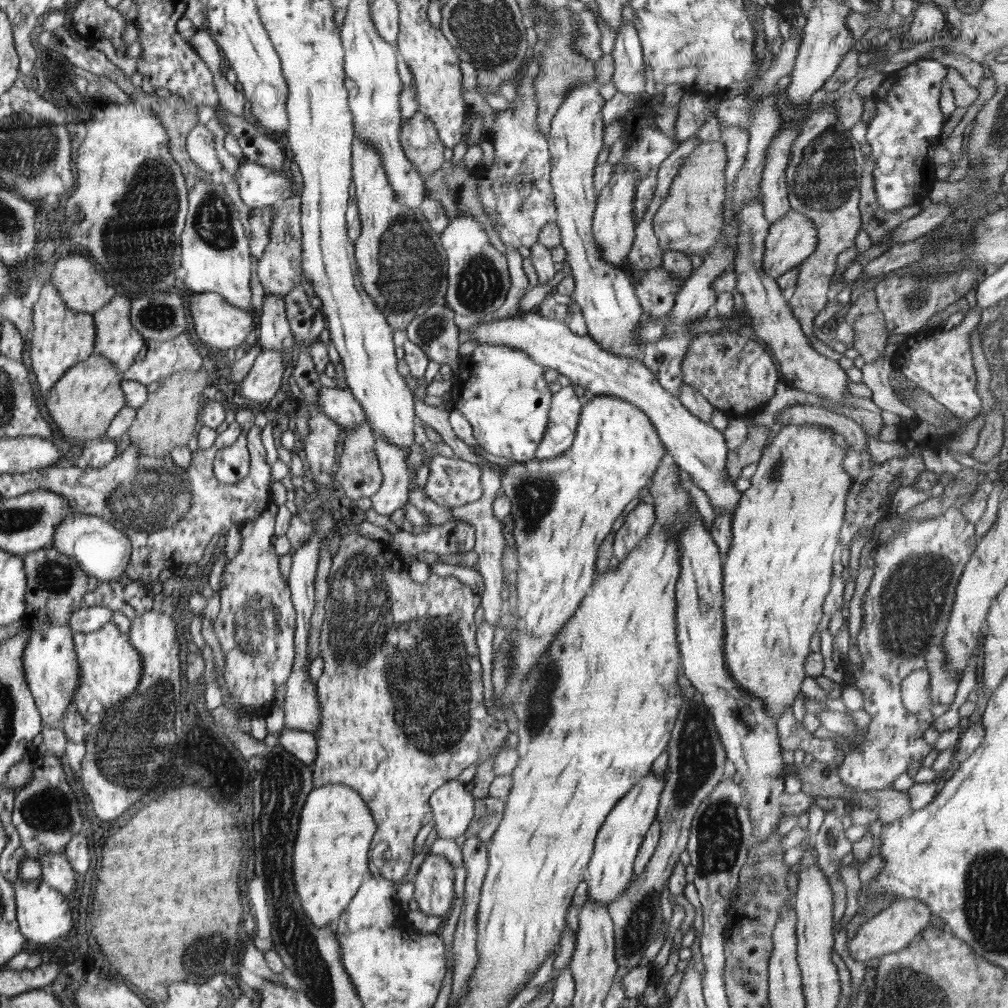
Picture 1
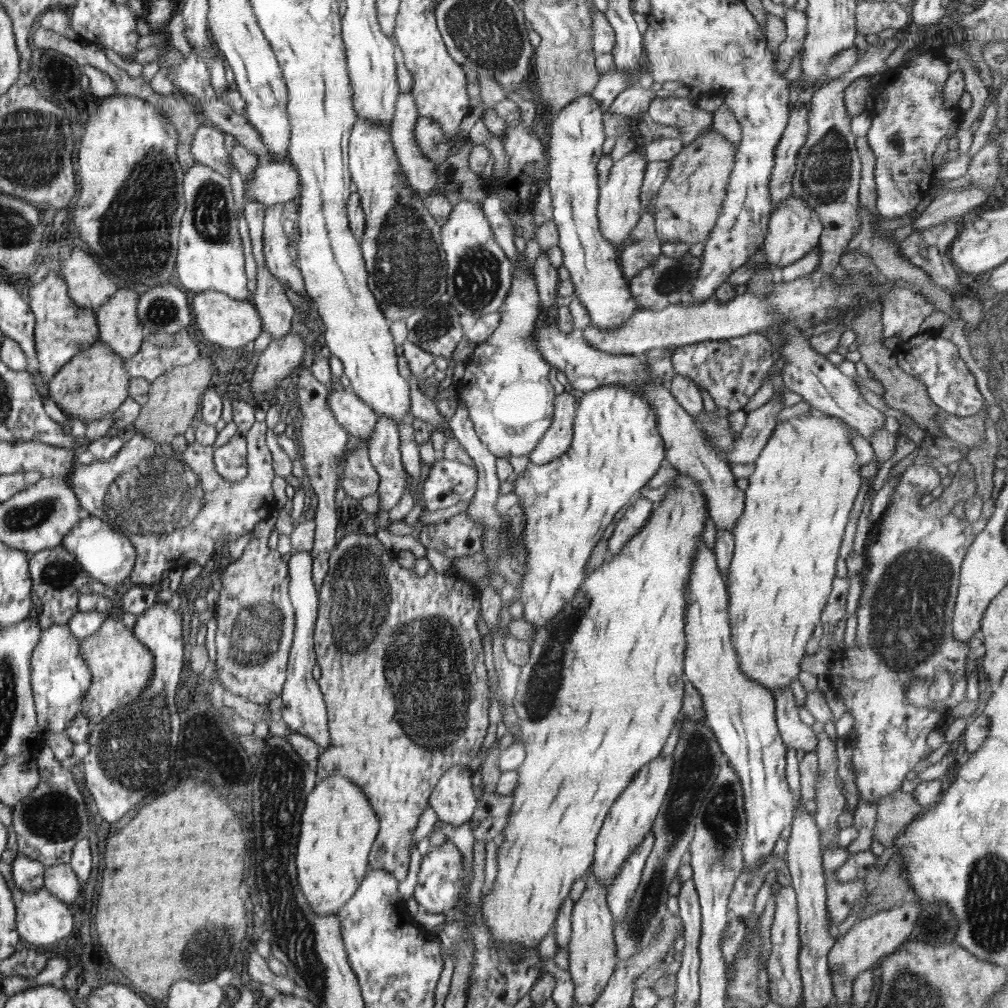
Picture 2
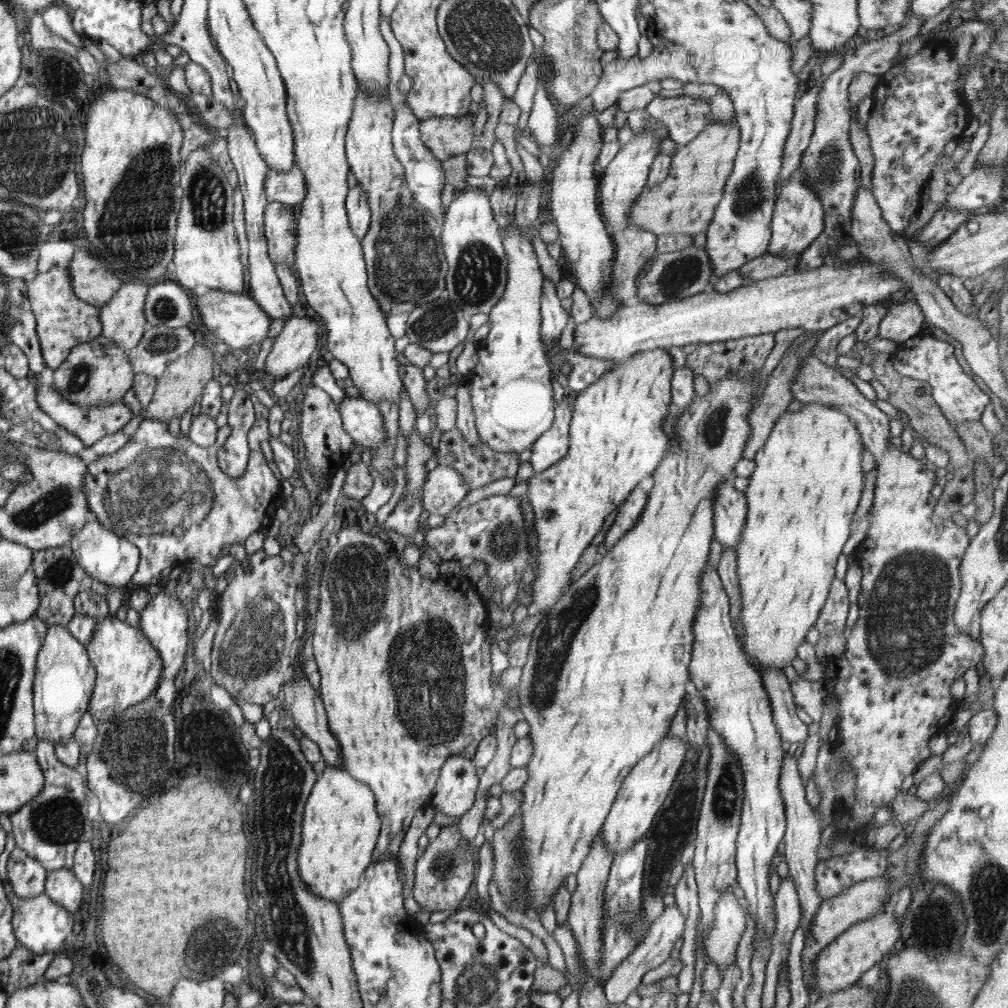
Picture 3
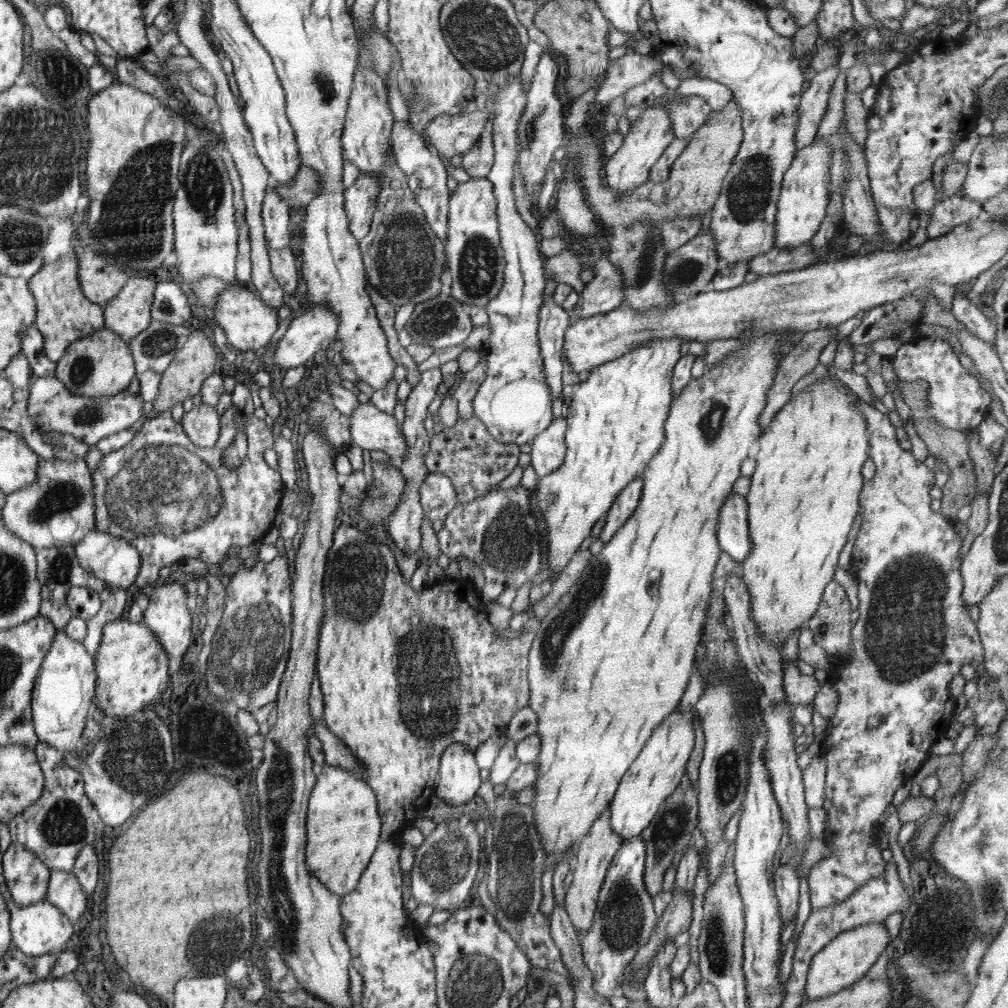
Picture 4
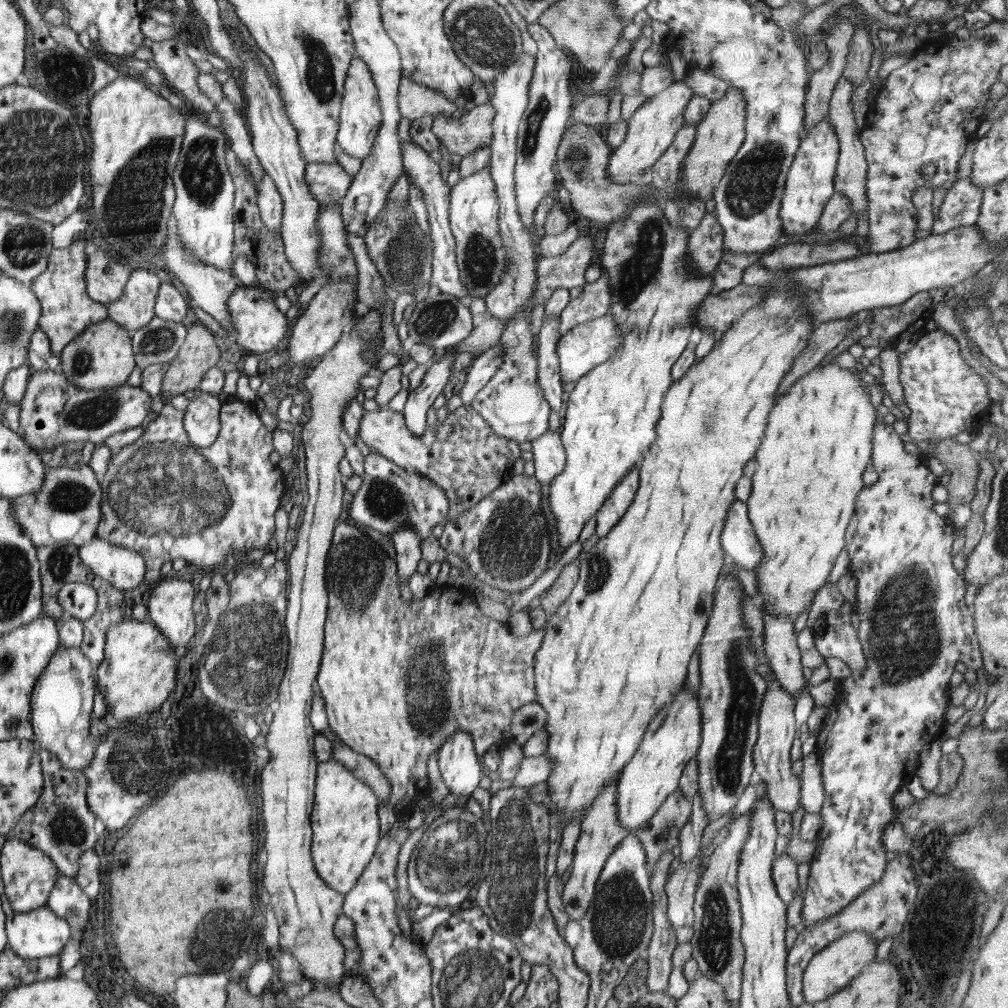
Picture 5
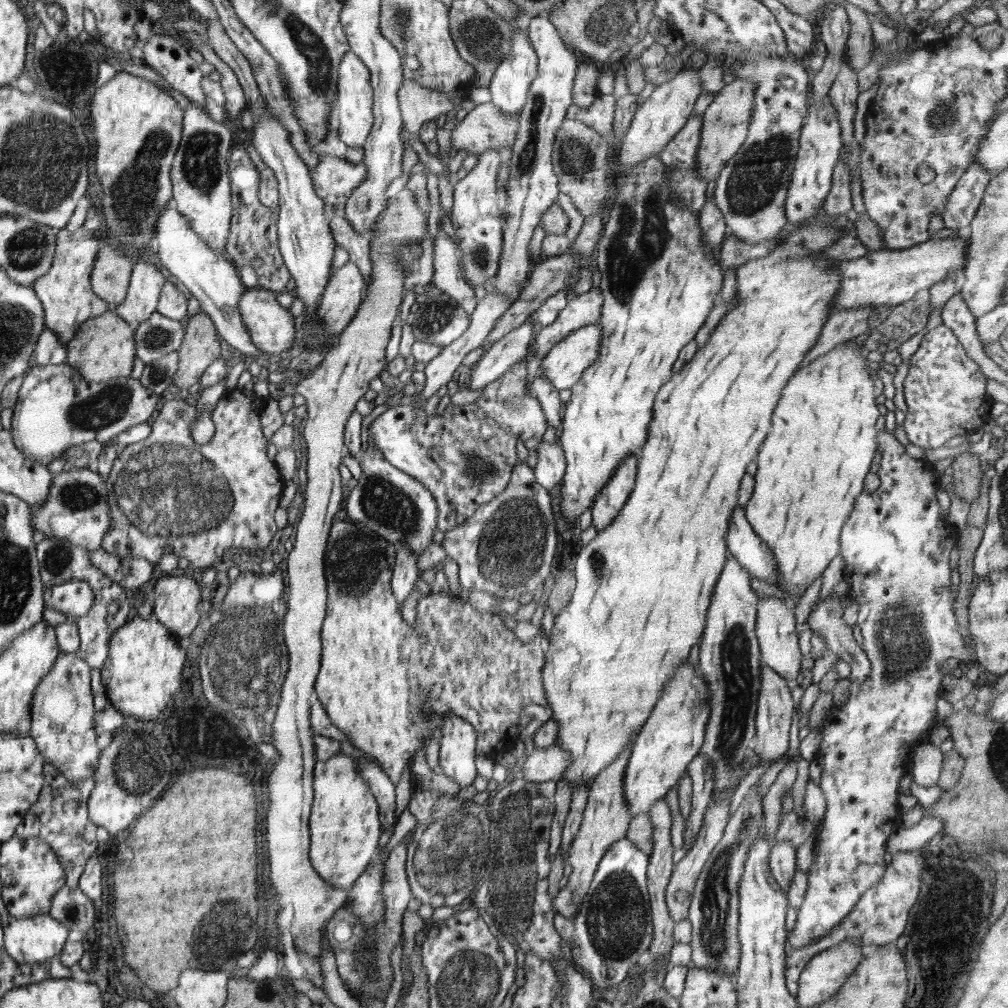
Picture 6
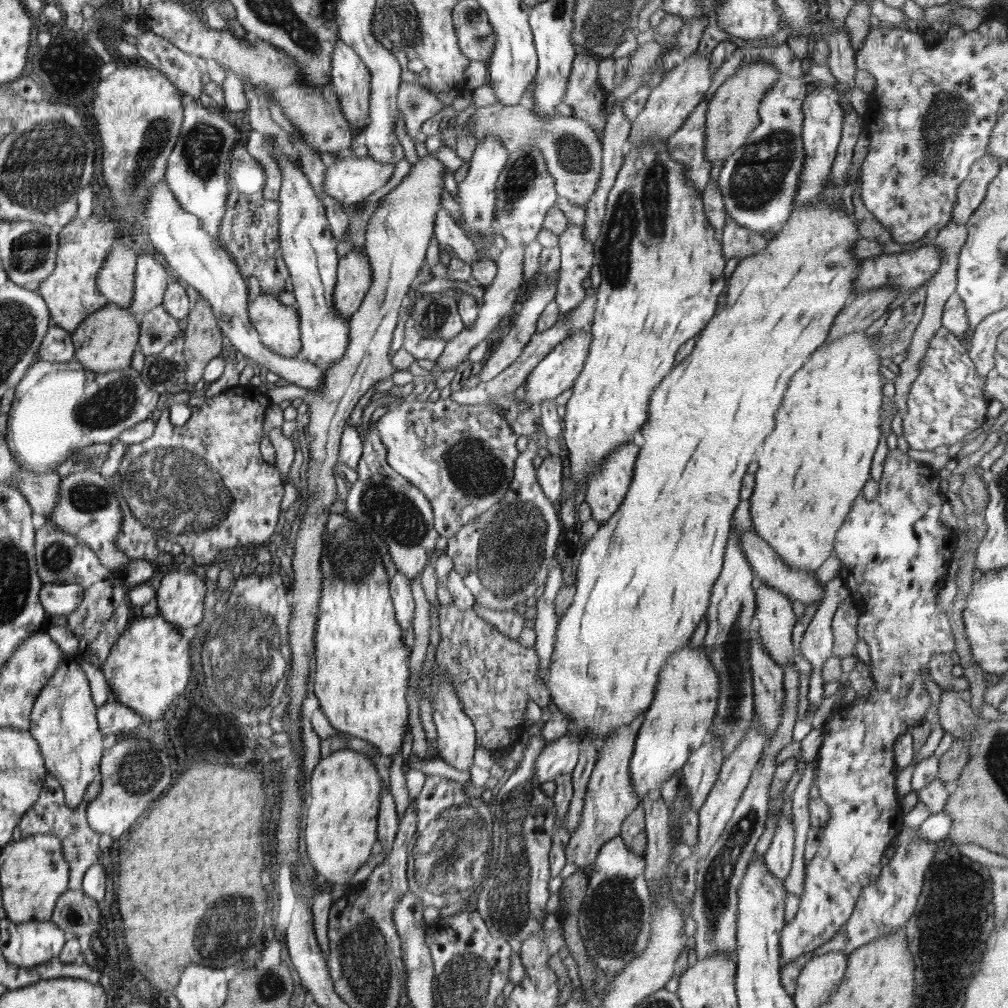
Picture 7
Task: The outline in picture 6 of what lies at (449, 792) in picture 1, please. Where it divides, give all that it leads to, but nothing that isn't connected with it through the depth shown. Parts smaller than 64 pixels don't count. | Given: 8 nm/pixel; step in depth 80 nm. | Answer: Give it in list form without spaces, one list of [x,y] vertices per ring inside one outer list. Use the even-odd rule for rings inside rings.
[[[452,713],[443,720],[441,734],[438,769],[462,787],[472,788],[477,773],[474,760],[478,756],[474,727]]]

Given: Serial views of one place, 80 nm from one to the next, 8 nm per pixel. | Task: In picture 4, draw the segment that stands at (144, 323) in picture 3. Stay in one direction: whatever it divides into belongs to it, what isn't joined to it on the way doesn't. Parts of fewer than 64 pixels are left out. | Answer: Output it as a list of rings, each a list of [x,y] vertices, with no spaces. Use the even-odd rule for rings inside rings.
[[[133,276],[128,280],[123,290],[104,308],[105,327],[127,342],[146,331],[154,322],[151,307],[154,306],[156,285],[149,277]]]

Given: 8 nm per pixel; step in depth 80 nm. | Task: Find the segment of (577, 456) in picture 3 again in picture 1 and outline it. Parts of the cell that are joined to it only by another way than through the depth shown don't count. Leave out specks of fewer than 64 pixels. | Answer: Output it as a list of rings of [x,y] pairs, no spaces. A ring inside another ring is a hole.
[[[594,395],[594,398],[590,398],[588,402],[584,402],[584,408],[582,408],[582,414],[580,414],[580,422],[578,422],[578,429],[576,430],[576,436],[574,438],[572,447],[568,449],[565,453],[559,454],[557,457],[552,457],[550,459],[532,459],[526,461],[525,463],[514,463],[513,465],[508,466],[499,466],[496,463],[492,464],[488,460],[481,457],[475,451],[470,449],[466,443],[462,442],[454,433],[452,426],[449,422],[450,412],[446,411],[442,407],[428,406],[424,404],[423,401],[416,402],[415,410],[416,417],[419,418],[424,425],[432,427],[434,431],[438,432],[442,438],[442,442],[447,451],[462,459],[463,461],[476,464],[479,467],[482,465],[490,465],[494,470],[499,474],[501,478],[501,487],[504,488],[505,496],[512,502],[510,515],[514,517],[516,525],[514,526],[514,537],[515,545],[518,552],[518,569],[516,571],[517,581],[514,586],[514,594],[517,595],[518,602],[516,603],[516,613],[515,617],[517,619],[516,629],[509,628],[507,635],[505,636],[502,644],[498,651],[496,651],[496,656],[493,654],[493,669],[494,674],[492,674],[492,682],[494,682],[494,692],[496,692],[496,708],[498,704],[502,706],[512,706],[514,700],[516,700],[516,694],[520,694],[520,688],[529,673],[529,670],[537,663],[537,660],[547,651],[550,650],[550,644],[552,640],[556,638],[556,633],[562,628],[562,625],[573,615],[573,612],[576,612],[580,601],[589,593],[589,590],[592,588],[592,583],[596,574],[595,562],[597,557],[597,550],[600,544],[608,533],[611,531],[614,522],[618,520],[618,517],[622,516],[624,509],[632,500],[640,495],[640,491],[646,484],[652,482],[652,478],[656,473],[659,462],[663,459],[665,455],[665,447],[662,445],[658,434],[656,433],[656,428],[650,422],[648,415],[640,411],[640,408],[636,408],[634,404],[630,402],[624,402],[620,398],[615,396],[598,396]],[[501,468],[506,468],[506,473],[500,475]],[[498,684],[500,684],[500,692],[498,692]]]

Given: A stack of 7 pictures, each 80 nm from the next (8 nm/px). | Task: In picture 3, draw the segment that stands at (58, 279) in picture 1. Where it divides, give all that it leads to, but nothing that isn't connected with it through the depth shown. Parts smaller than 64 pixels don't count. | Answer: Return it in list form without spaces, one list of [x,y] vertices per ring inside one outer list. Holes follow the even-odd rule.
[[[78,250],[73,254],[68,268],[73,280],[73,291],[88,304],[100,308],[119,292],[118,288],[122,284],[120,276],[116,278],[102,260],[92,258],[88,252]]]

